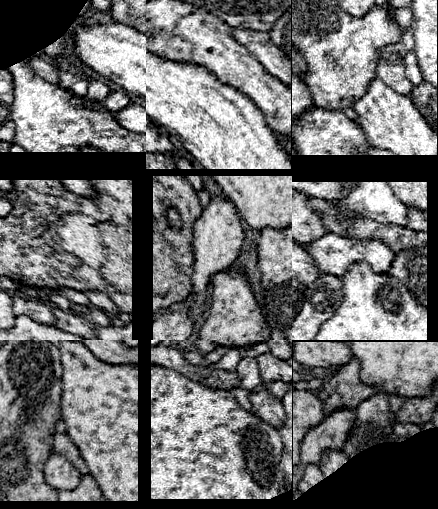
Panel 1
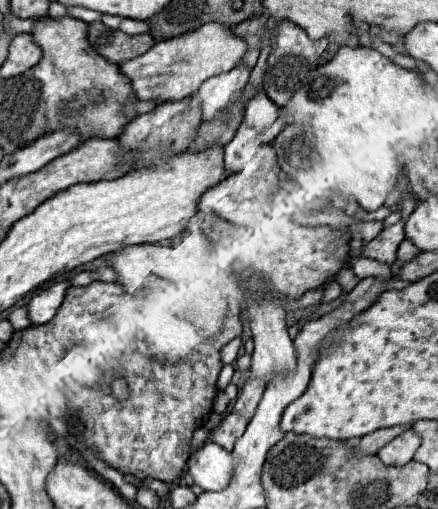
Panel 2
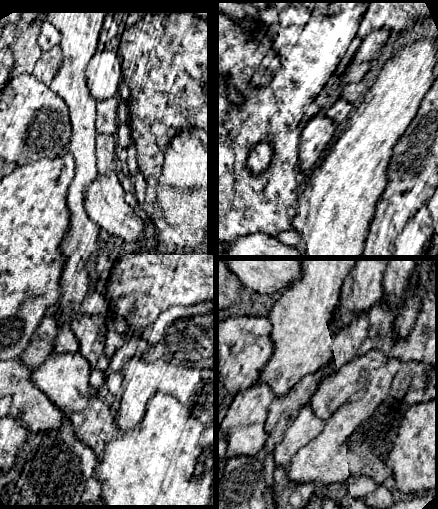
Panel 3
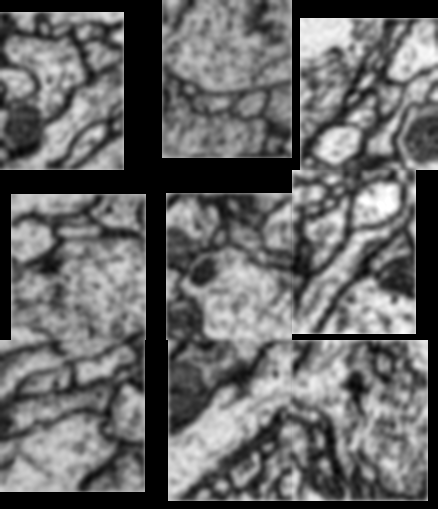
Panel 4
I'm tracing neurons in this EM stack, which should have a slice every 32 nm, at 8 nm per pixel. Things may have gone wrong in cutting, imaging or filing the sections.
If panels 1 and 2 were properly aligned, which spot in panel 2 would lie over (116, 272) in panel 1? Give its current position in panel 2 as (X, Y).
(202, 323)

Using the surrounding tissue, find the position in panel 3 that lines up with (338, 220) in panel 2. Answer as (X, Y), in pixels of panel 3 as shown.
(147, 331)

